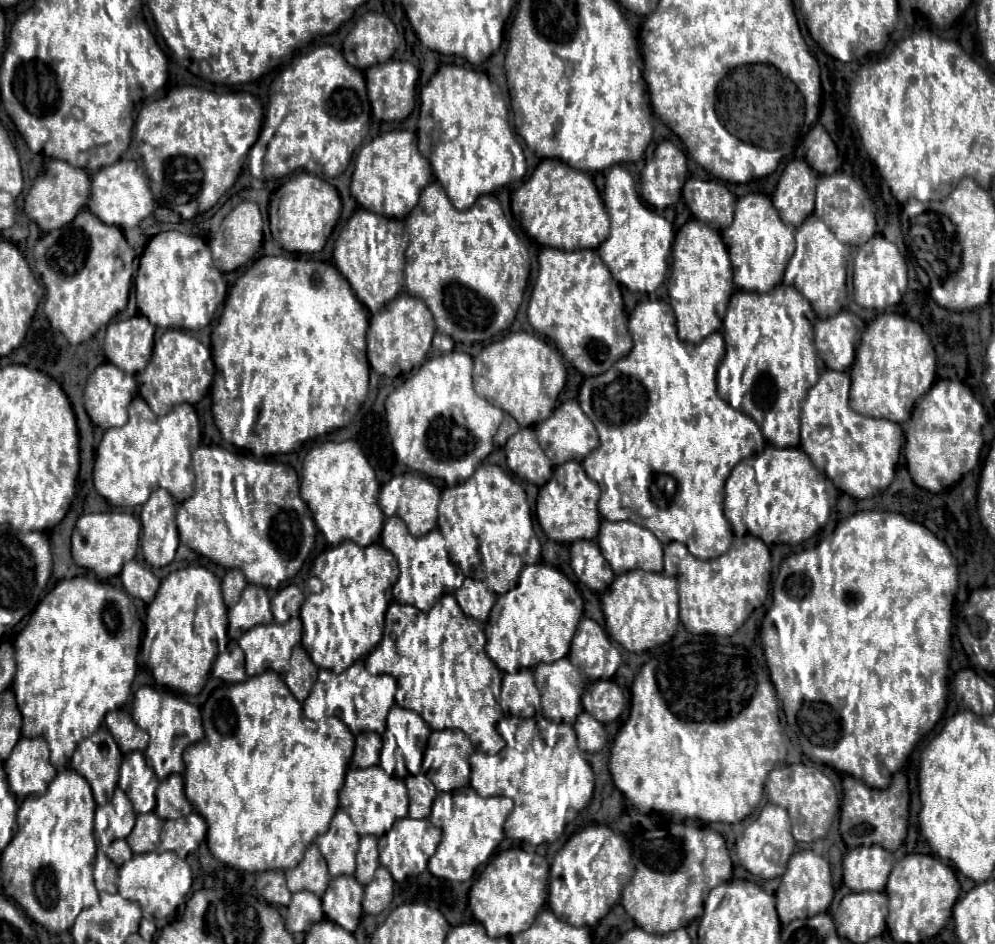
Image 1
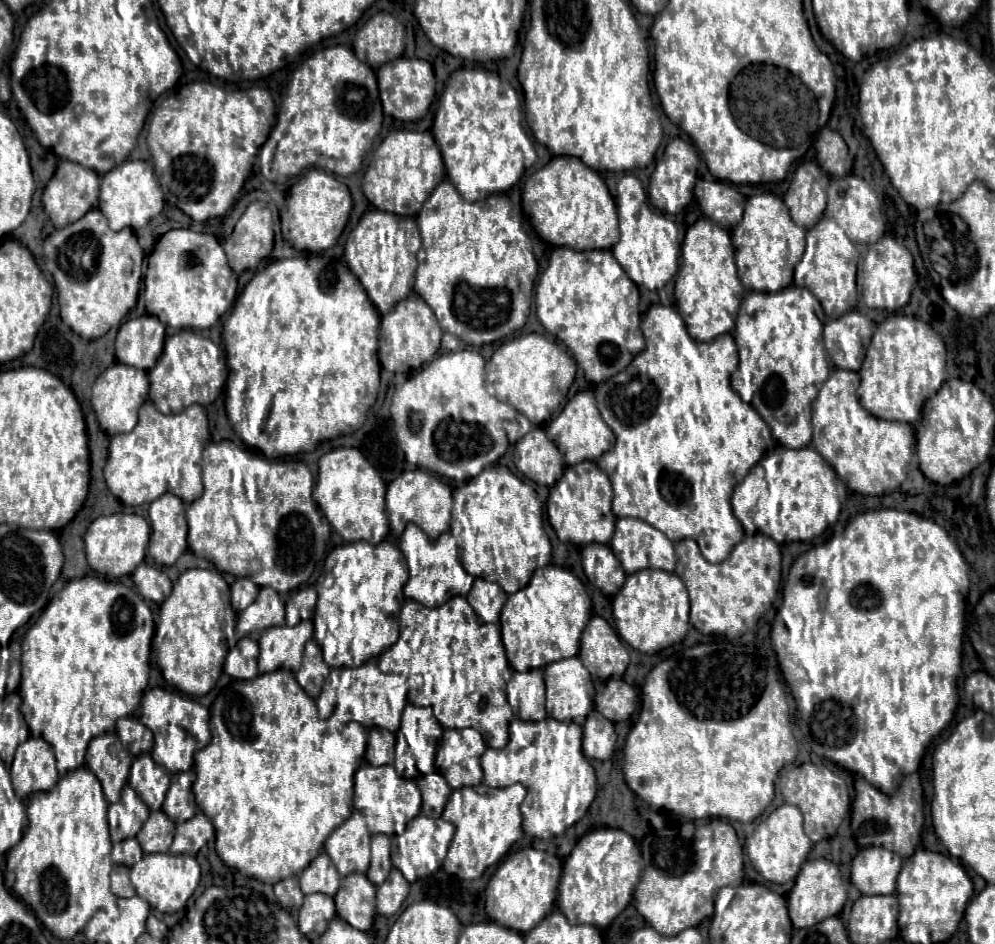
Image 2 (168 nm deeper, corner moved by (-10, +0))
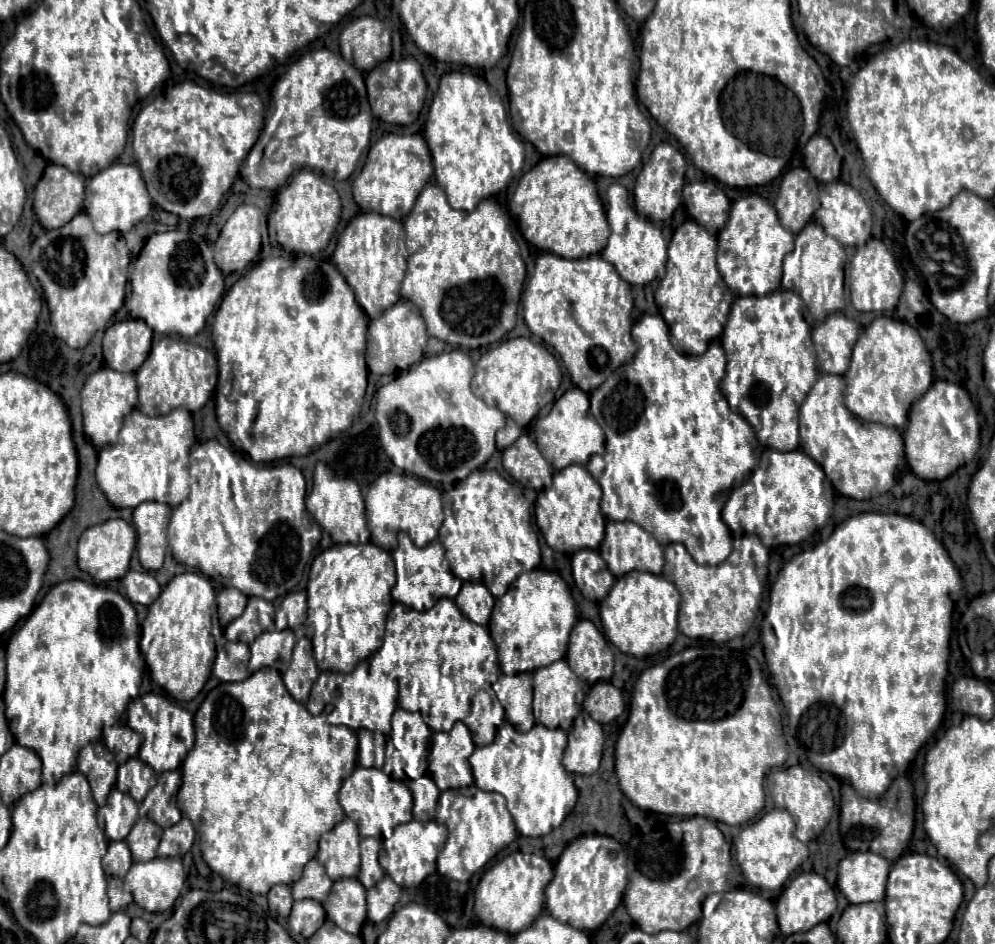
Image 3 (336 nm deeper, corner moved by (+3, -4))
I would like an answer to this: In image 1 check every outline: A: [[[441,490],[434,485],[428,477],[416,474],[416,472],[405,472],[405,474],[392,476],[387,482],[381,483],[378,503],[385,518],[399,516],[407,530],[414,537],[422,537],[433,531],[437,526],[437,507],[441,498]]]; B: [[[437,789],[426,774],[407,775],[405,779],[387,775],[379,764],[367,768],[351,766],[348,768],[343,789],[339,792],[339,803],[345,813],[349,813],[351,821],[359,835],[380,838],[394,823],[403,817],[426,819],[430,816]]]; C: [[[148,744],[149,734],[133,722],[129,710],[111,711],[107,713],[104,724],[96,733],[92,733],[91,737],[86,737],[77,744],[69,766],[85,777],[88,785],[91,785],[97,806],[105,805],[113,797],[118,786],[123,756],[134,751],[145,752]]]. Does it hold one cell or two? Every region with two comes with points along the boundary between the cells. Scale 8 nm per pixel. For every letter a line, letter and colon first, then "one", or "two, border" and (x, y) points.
A: one
B: two, border (404, 780), (403, 783), (408, 797), (408, 816)
C: two, border (103, 725), (108, 729), (118, 749), (124, 754)

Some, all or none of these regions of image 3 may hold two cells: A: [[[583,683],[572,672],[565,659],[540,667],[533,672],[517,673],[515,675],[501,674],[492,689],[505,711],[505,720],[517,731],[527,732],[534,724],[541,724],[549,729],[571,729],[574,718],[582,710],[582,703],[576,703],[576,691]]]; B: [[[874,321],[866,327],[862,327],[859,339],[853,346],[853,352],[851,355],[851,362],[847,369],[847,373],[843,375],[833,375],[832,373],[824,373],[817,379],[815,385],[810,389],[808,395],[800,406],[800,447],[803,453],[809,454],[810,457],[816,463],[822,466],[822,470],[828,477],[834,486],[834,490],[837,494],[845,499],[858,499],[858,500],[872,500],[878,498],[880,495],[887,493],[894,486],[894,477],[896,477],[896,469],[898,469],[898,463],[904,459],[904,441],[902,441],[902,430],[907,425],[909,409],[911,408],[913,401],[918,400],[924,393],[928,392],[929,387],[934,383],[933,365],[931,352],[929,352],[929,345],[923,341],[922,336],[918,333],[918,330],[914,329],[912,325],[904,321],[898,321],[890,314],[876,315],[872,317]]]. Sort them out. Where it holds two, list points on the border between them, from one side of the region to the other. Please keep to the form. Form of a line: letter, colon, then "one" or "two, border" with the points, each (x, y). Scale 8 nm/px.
A: two, border (533, 672), (532, 711), (534, 720), (537, 723)
B: two, border (843, 376), (843, 402), (851, 412), (864, 420), (894, 426), (901, 431)

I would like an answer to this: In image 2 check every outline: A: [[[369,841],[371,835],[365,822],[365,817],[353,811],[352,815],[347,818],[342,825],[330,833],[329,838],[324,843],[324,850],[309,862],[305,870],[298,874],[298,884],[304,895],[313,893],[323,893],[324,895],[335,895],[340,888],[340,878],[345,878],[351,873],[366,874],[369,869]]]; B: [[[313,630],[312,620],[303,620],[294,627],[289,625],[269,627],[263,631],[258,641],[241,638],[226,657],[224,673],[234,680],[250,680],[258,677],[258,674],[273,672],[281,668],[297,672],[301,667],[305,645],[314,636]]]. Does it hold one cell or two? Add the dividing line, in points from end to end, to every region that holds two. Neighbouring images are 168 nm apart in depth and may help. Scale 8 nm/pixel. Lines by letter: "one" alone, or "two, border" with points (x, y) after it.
A: two, border (324, 850), (333, 864), (340, 877)
B: two, border (257, 641), (259, 651), (257, 658), (258, 673)

